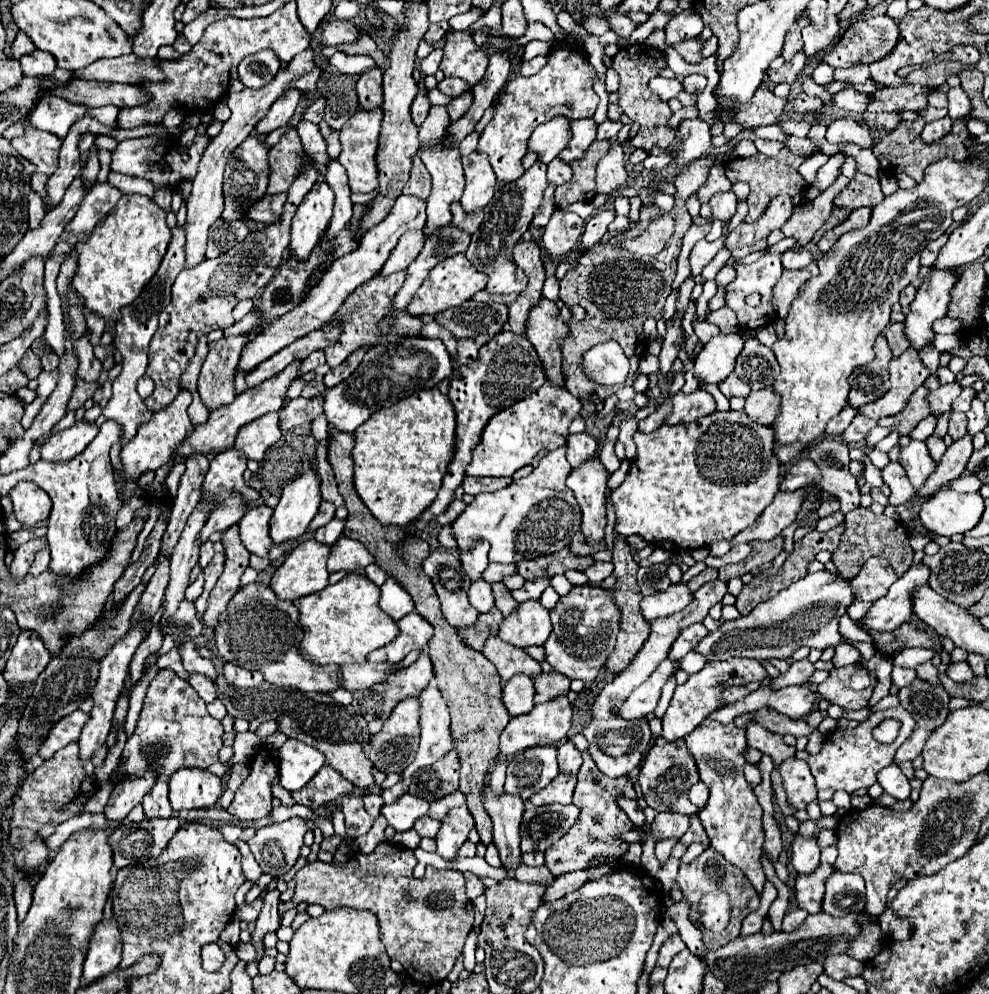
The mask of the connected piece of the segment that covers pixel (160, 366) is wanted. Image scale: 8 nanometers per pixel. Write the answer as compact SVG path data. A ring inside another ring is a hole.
M306 154L308 160L302 162L300 174L294 178L294 182L288 188L286 204L282 218L274 224L268 224L260 230L254 230L246 236L246 242L238 242L232 250L226 254L214 258L214 260L204 260L200 266L194 266L192 270L182 270L180 276L176 278L172 286L172 302L168 308L160 312L160 326L150 342L150 354L148 354L148 370L146 374L154 380L156 390L150 394L150 398L144 400L144 404L156 412L168 406L180 392L178 380L180 372L184 372L184 366L188 364L188 358L192 358L192 350L196 346L196 338L200 334L208 334L214 328L228 328L234 324L232 310L234 306L244 300L244 298L254 298L260 288L264 288L278 264L284 258L284 252L288 250L290 242L290 220L296 214L298 204L302 198L308 194L308 190L314 186L314 182L320 178L320 172L316 170L314 160Z

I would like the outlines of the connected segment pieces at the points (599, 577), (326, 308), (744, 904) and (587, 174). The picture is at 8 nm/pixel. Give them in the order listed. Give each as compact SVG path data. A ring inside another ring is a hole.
M594 562L584 574L590 578L590 582L602 582L604 578L608 578L612 574L612 564L610 562Z
M400 196L392 208L392 212L376 226L372 226L370 230L366 230L362 234L362 240L360 240L360 246L344 256L344 258L338 258L330 270L322 276L324 282L320 282L318 286L314 286L310 290L308 296L304 296L304 300L294 308L290 310L288 314L280 316L278 320L274 320L268 328L264 328L262 332L258 332L242 350L242 356L240 356L240 362L236 366L238 372L242 374L248 374L250 370L254 370L260 362L268 360L270 356L274 356L276 352L280 352L284 346L292 344L294 340L302 338L304 334L320 328L324 322L328 322L328 318L332 318L338 308L344 304L344 300L364 282L368 282L382 266L384 262L388 260L388 254L392 250L392 246L396 246L400 234L404 234L404 230L422 230L424 224L426 224L426 210L424 210L426 202L420 202L418 198L410 198L410 196Z
M712 846L706 848L698 858L694 858L690 864L680 864L680 872L676 878L678 886L682 888L682 894L690 898L692 902L692 910L690 910L690 920L698 922L698 914L696 914L696 902L700 900L702 894L706 894L708 890L724 890L730 898L732 898L732 918L730 924L726 926L726 930L722 934L712 934L708 930L704 930L704 944L708 950L718 950L722 946L726 946L730 940L720 940L720 938L736 938L740 934L740 926L744 916L748 916L750 912L754 912L760 906L760 898L754 890L754 886L748 882L748 878L744 876L744 872L740 868L736 868L734 864L730 864L720 852L716 852Z
M594 140L592 146L586 150L586 154L580 160L574 160L570 166L574 170L574 176L570 182L556 186L554 200L558 208L566 208L574 202L590 202L596 196L596 162L608 152L610 142Z

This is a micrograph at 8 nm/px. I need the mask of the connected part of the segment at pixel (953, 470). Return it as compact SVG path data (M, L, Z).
M966 434L964 438L956 440L946 450L946 454L942 456L942 460L936 464L934 472L928 476L926 484L920 490L916 490L916 494L914 494L914 498L910 502L918 500L918 498L928 498L934 492L938 492L944 484L948 484L952 478L958 478L964 472L970 454L972 454L972 436Z

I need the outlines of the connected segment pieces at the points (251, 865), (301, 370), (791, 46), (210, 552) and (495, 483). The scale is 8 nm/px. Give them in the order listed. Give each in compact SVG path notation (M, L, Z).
M238 840L234 846L238 846L238 850L242 852L242 872L244 872L246 880L256 882L256 880L262 876L262 870L260 870L260 866L256 864L256 860L252 858L252 852L248 850L248 844L242 842L242 840Z
M316 350L316 352L312 352L300 366L298 366L298 378L302 378L304 374L308 374L308 372L312 372L316 366L320 366L320 364L324 364L326 360L324 360L324 352L322 350Z
M800 18L796 24L792 24L792 28L788 30L786 34L786 40L784 40L784 48L782 48L782 58L788 62L796 52L800 52L804 48L802 44L802 36L800 36L800 30L804 26L808 26L808 18Z
M206 540L206 542L200 546L198 564L200 564L202 568L206 568L206 566L208 566L208 562L212 560L212 556L214 556L214 548L212 548L212 542L210 542L210 540Z
M466 476L464 478L464 492L466 494L480 494L480 492L496 492L504 486L508 486L512 482L512 478L474 478L474 476Z

